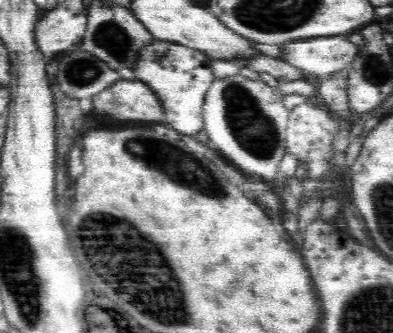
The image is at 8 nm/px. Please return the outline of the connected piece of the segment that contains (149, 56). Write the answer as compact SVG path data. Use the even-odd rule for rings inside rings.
M156 39L151 46L144 47L139 52L132 72L135 78L138 81L144 82L155 92L156 97L161 101L163 112L166 113L166 118L163 119L163 122L166 122L170 128L190 136L190 134L198 134L203 129L203 104L206 94L209 93L210 86L212 86L215 80L211 67L212 62L212 58L207 57L206 54L198 50L193 50L174 42Z

